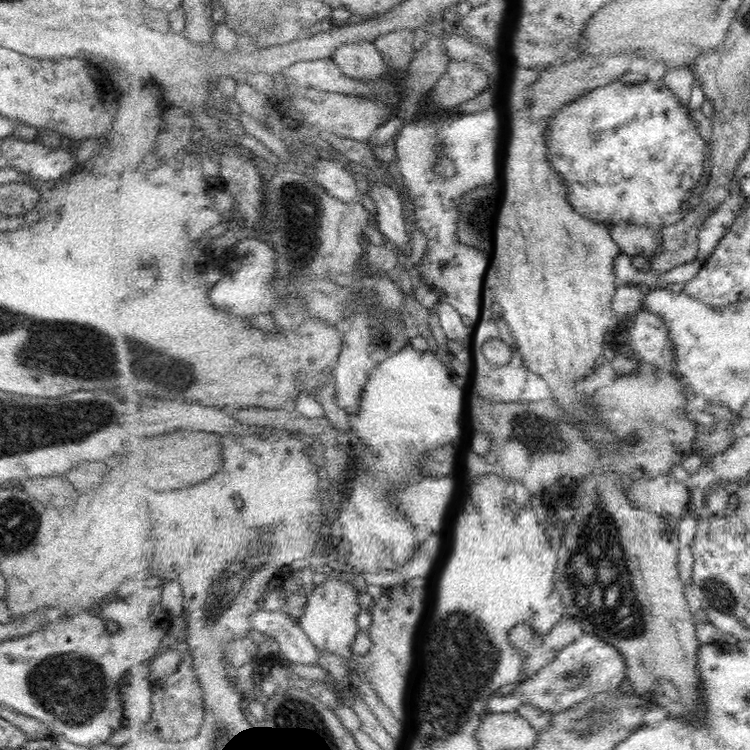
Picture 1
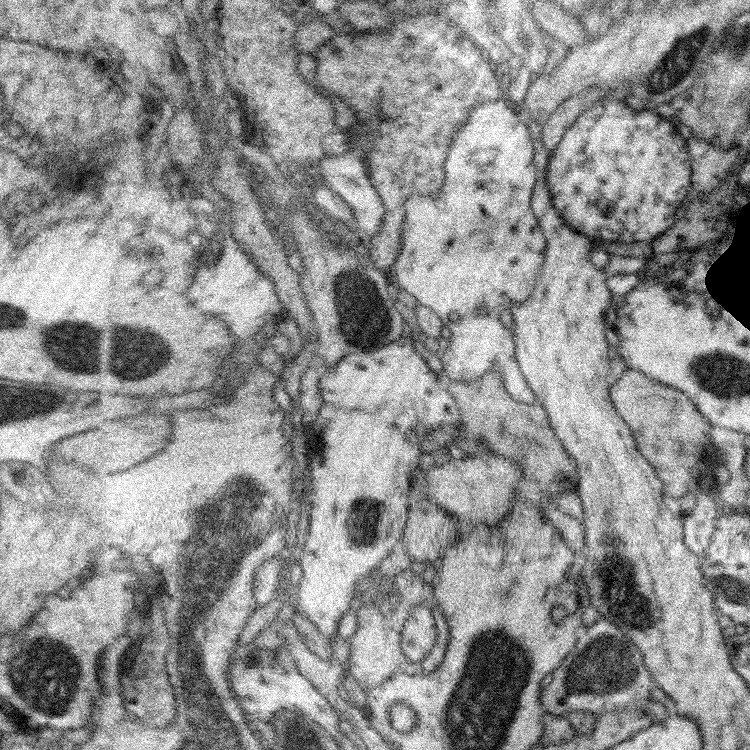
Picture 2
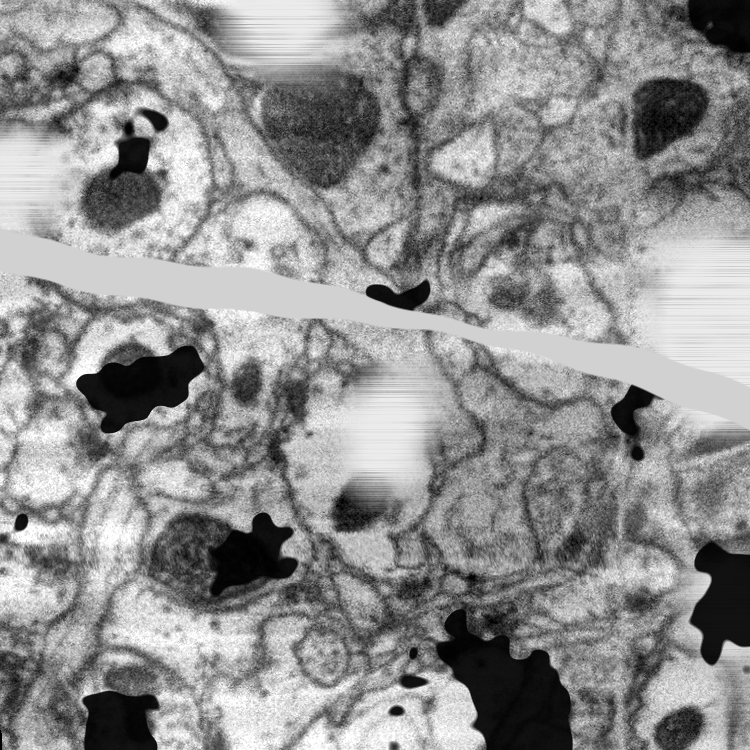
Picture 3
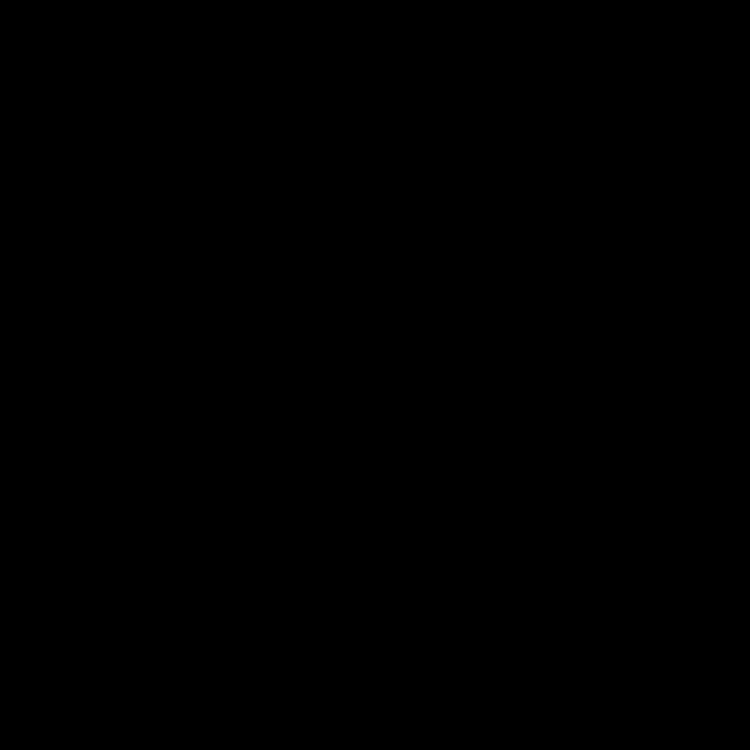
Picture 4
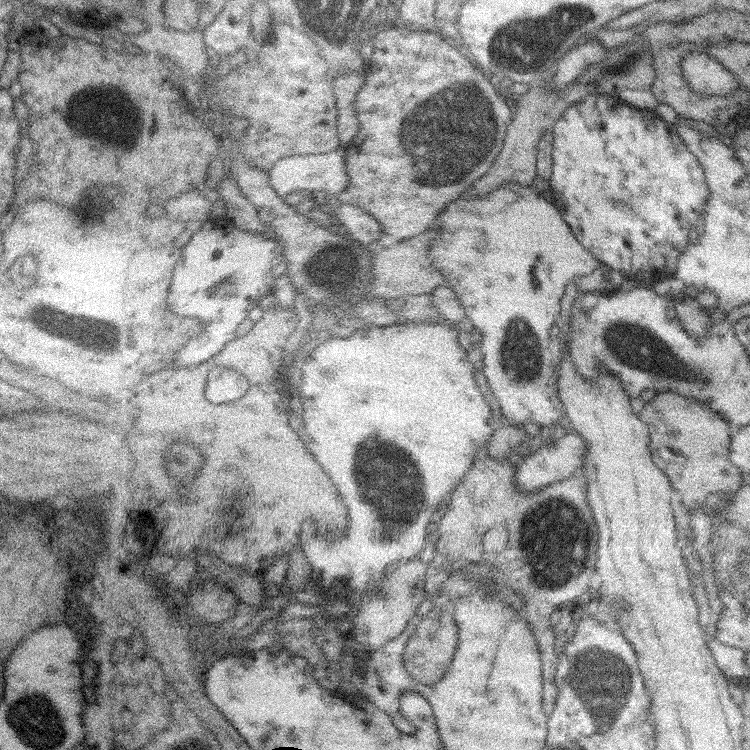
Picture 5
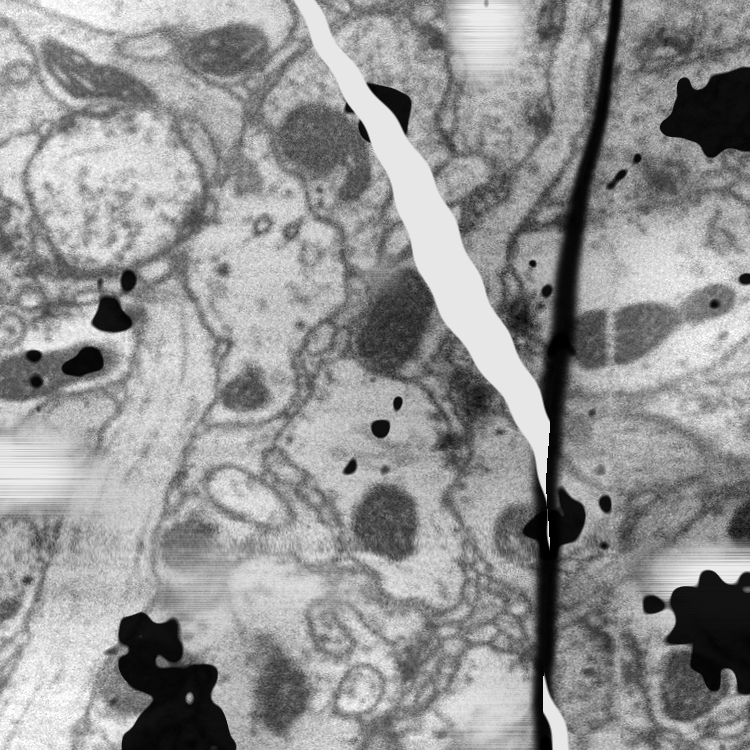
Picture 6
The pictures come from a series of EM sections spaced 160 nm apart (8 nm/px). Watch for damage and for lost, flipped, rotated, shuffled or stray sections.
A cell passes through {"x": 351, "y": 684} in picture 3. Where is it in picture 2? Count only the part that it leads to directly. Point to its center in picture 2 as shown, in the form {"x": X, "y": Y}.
{"x": 477, "y": 722}

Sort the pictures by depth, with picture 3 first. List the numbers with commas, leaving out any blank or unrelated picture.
3, 5, 6, 2, 1

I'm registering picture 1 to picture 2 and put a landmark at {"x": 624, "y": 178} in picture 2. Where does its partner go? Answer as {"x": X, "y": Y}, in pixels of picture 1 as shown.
{"x": 633, "y": 168}

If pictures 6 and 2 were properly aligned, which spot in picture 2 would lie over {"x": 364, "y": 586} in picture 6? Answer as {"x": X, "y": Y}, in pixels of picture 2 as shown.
{"x": 397, "y": 586}

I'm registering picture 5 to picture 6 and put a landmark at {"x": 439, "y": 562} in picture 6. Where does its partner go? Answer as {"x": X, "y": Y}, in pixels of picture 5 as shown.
{"x": 328, "y": 553}

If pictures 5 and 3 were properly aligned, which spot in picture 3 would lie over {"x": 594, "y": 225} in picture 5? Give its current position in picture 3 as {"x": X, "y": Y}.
{"x": 165, "y": 218}

